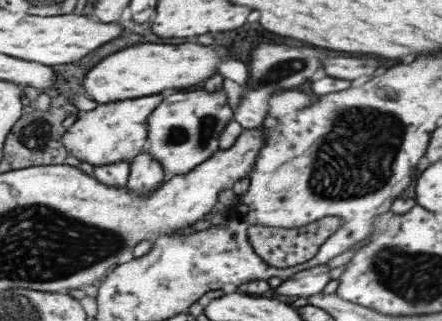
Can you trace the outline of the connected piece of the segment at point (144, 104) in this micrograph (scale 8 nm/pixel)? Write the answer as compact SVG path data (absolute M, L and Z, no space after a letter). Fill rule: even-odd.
M162 95L126 99L118 103L98 104L94 109L78 114L62 134L61 142L68 155L93 167L133 158L146 147L147 117L162 101Z

